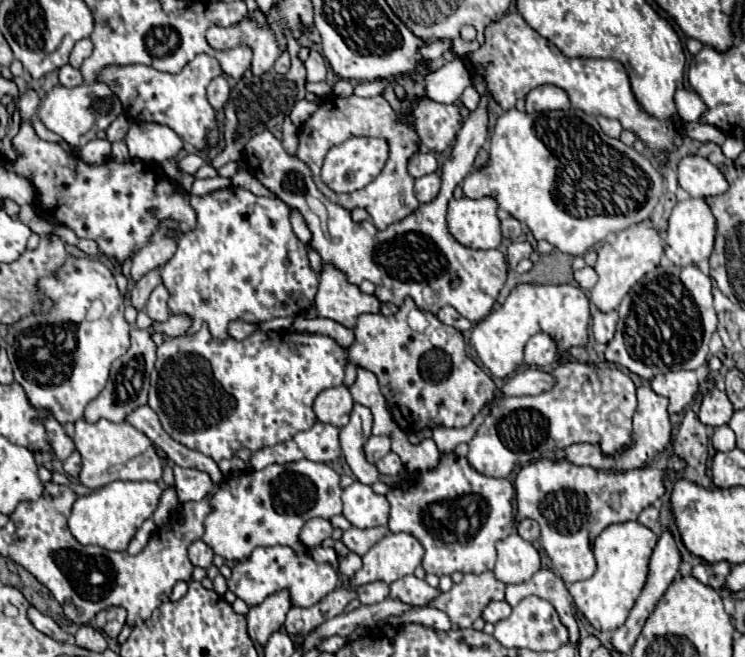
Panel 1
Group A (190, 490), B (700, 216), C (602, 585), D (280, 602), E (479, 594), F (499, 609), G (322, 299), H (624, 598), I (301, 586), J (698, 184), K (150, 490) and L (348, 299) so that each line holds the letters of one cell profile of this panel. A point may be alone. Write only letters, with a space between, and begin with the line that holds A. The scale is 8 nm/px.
A
B
C H
D
E
F
G L
I
J
K

